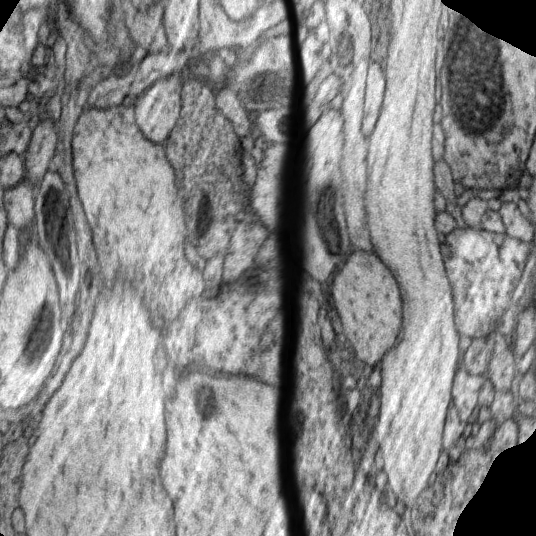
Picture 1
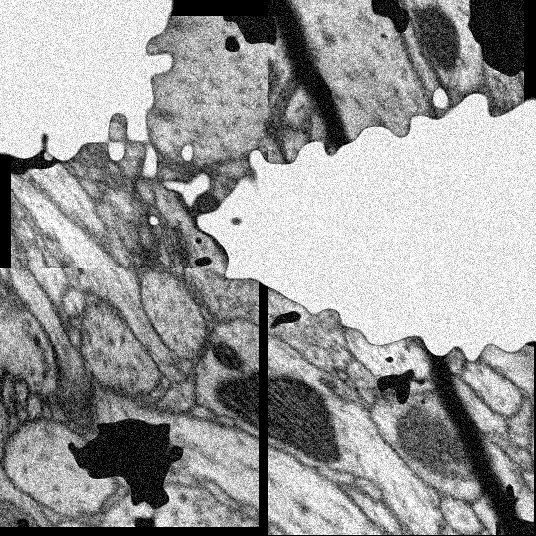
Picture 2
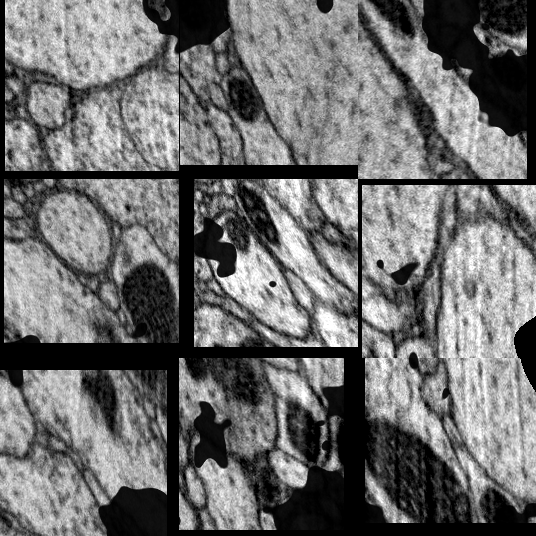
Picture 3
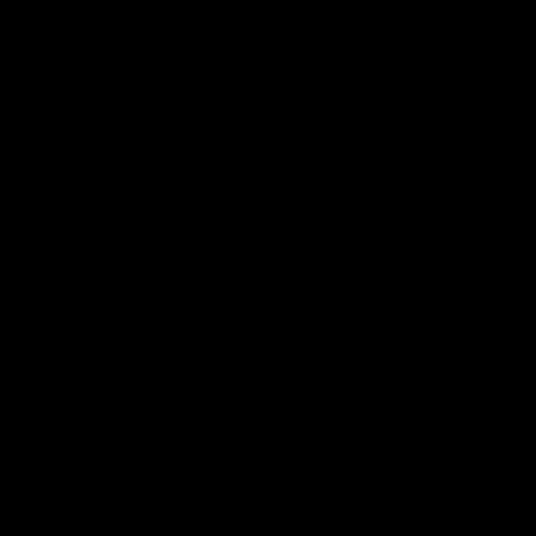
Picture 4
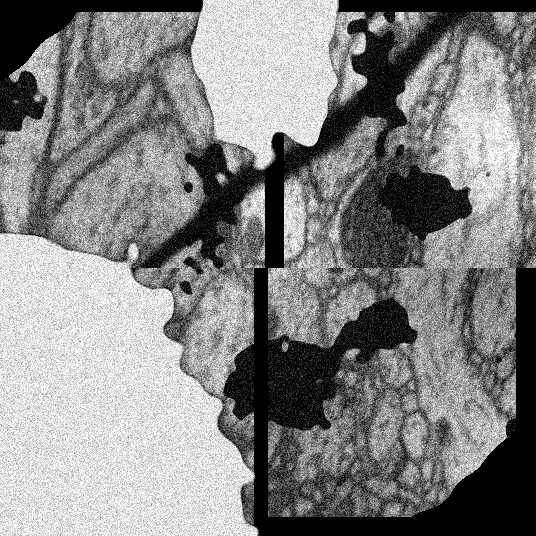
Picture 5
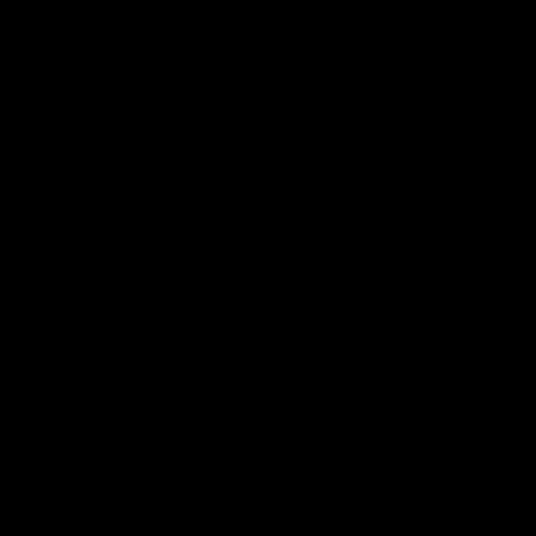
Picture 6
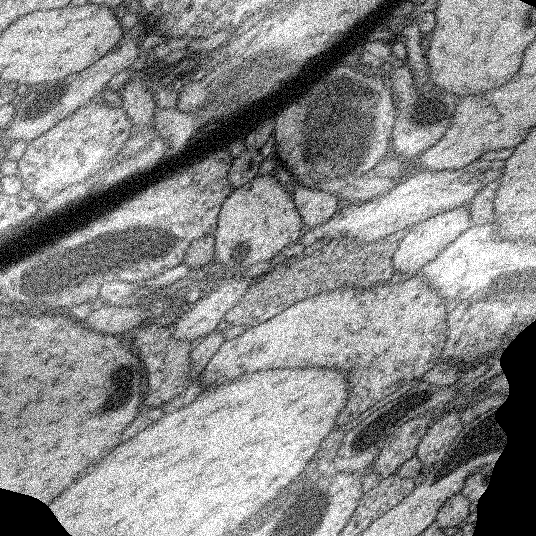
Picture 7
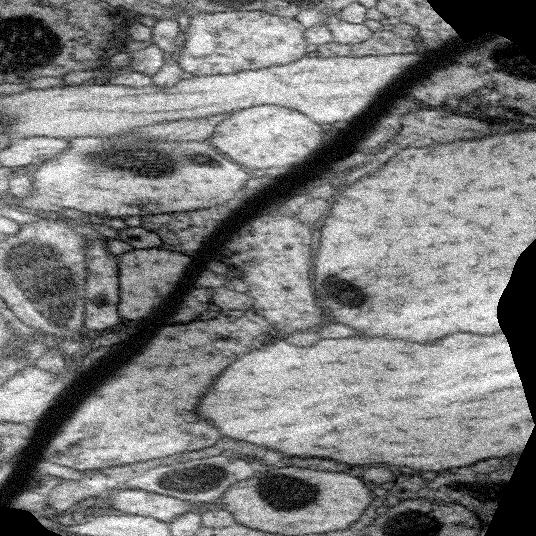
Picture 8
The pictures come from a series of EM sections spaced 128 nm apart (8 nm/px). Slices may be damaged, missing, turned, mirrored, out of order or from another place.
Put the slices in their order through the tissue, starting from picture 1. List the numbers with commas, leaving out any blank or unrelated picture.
1, 8, 7, 2, 5, 3

